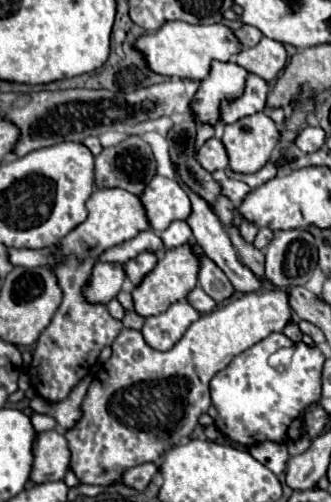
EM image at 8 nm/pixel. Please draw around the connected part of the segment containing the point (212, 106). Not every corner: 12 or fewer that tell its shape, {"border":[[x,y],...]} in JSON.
{"border":[[213,61],[191,103],[201,123],[215,125],[219,101],[239,97],[247,73]]}

